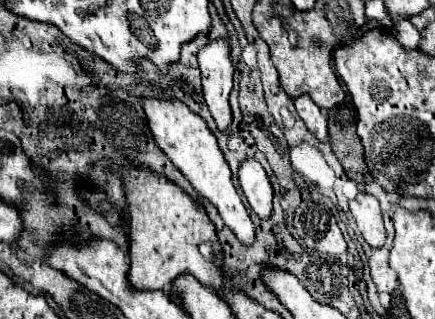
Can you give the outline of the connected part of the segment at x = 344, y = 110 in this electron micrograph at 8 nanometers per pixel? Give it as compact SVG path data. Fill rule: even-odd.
M341 104L329 110L329 138L333 152L339 158L345 174L353 182L363 184L371 182L371 174L363 160L363 146L355 132L357 128L355 124L357 124L357 114L353 106Z

